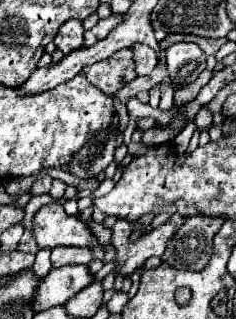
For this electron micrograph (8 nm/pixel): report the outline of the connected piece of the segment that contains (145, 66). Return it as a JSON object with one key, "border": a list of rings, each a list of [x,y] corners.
{"border":[[[134,44],[134,60],[136,60],[136,72],[140,76],[150,76],[152,70],[156,68],[158,60],[154,56],[152,48],[146,48],[146,44]]]}

